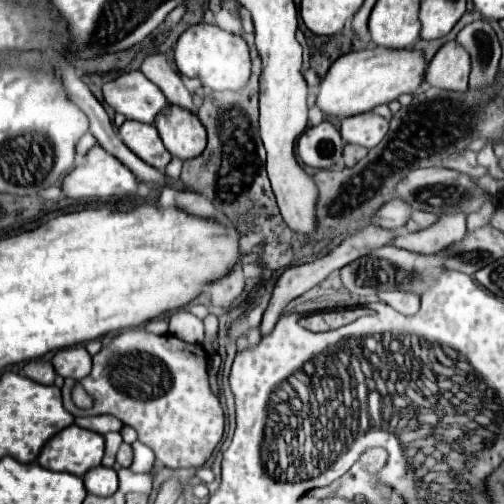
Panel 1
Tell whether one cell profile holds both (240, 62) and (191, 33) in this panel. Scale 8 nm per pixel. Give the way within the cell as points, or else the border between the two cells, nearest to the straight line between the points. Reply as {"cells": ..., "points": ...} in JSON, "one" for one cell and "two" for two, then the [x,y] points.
{"cells":"one","points":[[194,47]]}

